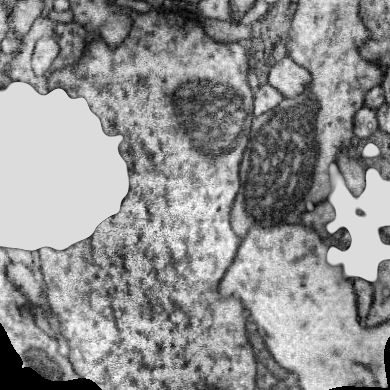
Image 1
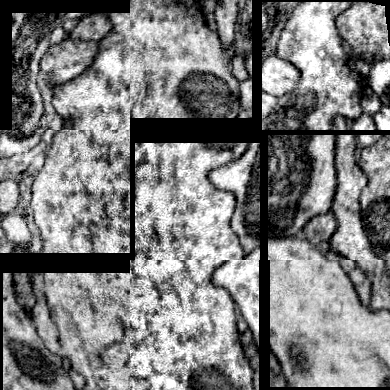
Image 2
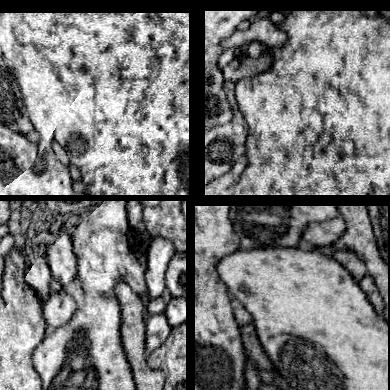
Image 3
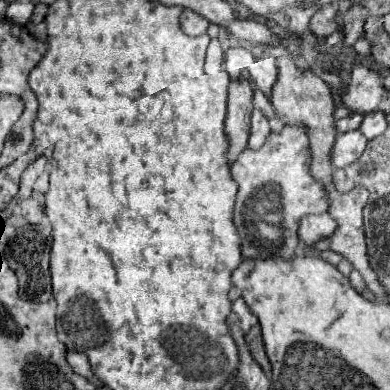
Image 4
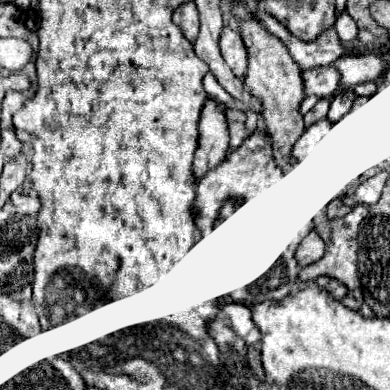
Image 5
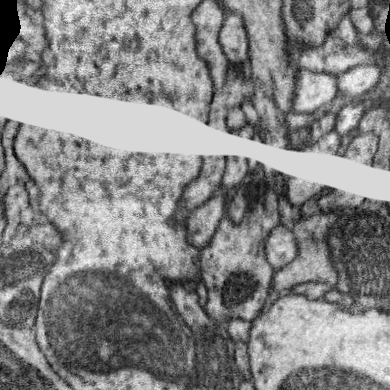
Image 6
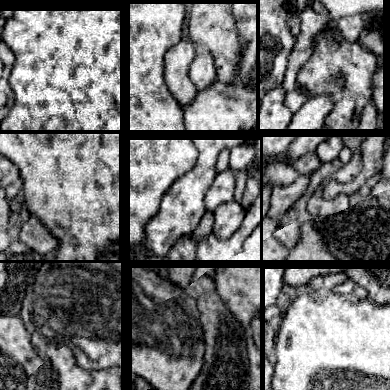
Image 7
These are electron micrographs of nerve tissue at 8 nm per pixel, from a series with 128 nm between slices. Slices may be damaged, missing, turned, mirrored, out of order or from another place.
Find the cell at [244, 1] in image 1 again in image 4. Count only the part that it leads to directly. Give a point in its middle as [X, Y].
[240, 109]

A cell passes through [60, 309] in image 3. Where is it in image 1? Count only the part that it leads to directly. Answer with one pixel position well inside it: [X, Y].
[266, 98]

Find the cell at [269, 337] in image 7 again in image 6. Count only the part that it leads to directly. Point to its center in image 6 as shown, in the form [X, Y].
[241, 347]

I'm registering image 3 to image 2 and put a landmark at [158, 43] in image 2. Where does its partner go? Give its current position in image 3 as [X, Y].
[358, 85]

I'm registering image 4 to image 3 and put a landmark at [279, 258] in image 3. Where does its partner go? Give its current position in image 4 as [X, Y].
[284, 255]

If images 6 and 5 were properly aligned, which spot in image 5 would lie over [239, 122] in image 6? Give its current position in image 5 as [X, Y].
[229, 120]

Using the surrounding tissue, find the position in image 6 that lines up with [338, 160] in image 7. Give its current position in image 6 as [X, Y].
[352, 130]

